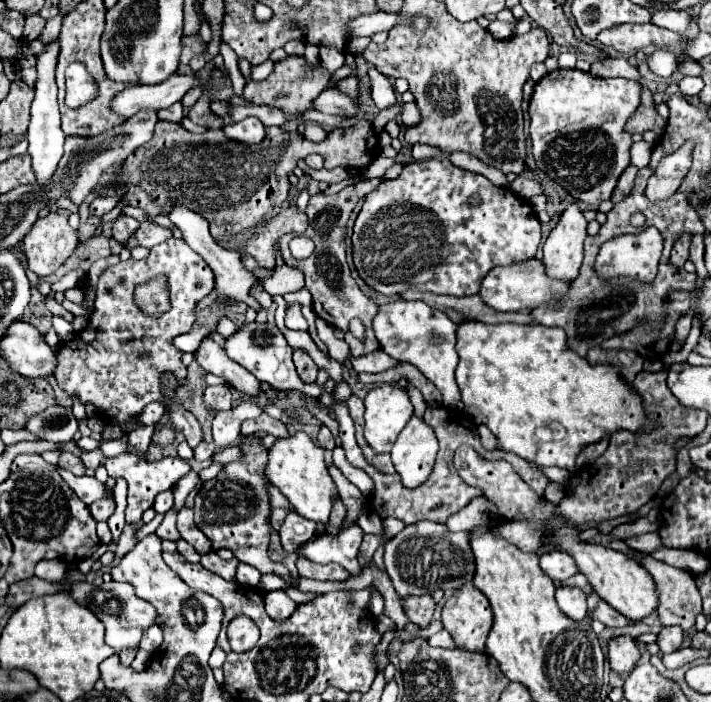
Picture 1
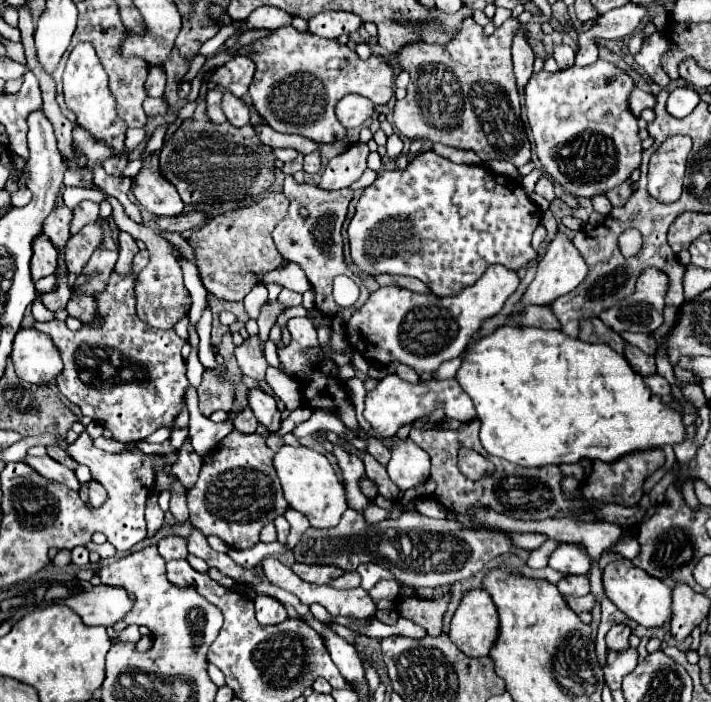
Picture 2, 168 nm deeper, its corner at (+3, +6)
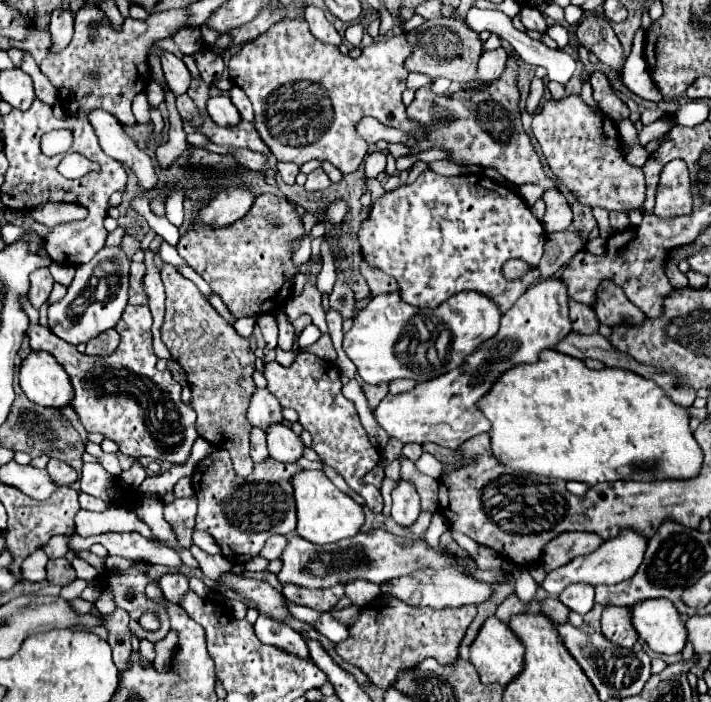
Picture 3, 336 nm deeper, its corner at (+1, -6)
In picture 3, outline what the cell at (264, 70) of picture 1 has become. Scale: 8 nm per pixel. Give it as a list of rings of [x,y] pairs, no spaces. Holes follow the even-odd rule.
[[[233,84],[233,86],[229,88],[229,98],[231,98],[233,104],[237,106],[241,118],[247,120],[247,122],[253,122],[253,108],[251,108],[251,102],[249,102],[249,98],[245,96],[245,92]]]

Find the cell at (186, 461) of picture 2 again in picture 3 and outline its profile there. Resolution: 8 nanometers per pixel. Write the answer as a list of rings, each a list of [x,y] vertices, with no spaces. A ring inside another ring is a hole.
[[[197,496],[173,500],[171,504],[165,506],[163,516],[173,526],[173,530],[177,532],[179,544],[189,548],[191,546],[191,534],[195,528],[195,516],[197,516]]]

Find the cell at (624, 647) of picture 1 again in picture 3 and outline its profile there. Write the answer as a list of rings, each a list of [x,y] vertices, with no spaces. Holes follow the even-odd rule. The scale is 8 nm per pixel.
[[[605,606],[603,616],[601,616],[601,626],[603,626],[603,636],[623,648],[631,648],[637,642],[637,632],[631,626],[627,608],[619,606]]]

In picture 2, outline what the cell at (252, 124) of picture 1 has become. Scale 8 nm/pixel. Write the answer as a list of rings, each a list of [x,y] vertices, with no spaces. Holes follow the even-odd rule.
[[[223,92],[221,108],[223,108],[225,118],[233,126],[245,126],[245,124],[249,124],[249,108],[243,104],[243,100],[235,98],[231,92]]]

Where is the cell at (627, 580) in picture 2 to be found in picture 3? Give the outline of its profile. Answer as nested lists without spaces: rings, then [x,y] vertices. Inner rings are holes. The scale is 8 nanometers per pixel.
[[[641,600],[629,608],[631,624],[639,638],[659,654],[677,654],[685,648],[685,624],[669,600]]]

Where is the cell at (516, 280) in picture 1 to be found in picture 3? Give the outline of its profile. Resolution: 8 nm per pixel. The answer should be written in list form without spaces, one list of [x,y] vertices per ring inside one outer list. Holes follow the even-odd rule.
[[[397,292],[381,294],[371,298],[357,314],[353,328],[345,334],[343,350],[367,384],[391,382],[395,378],[427,382],[459,368],[465,362],[465,356],[473,354],[479,344],[497,332],[499,320],[501,310],[497,304],[479,292],[461,292],[435,310],[413,308],[411,304],[405,304]],[[433,354],[437,362],[433,362]]]

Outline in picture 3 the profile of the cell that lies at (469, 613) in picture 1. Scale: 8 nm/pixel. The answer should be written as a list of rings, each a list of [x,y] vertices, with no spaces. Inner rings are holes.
[[[489,616],[469,646],[469,662],[477,668],[477,674],[483,684],[499,682],[505,686],[523,668],[523,644],[517,640],[517,636],[509,630],[505,622],[501,622],[497,616]]]

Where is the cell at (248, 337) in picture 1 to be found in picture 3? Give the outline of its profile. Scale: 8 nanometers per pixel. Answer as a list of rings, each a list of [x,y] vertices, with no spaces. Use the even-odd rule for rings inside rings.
[[[257,388],[251,396],[246,418],[252,426],[259,426],[265,430],[269,424],[283,420],[281,404],[277,402],[277,398],[269,390]]]

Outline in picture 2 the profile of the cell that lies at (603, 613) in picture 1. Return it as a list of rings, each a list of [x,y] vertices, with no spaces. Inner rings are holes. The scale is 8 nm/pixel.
[[[587,594],[587,596],[583,596],[583,598],[579,598],[579,596],[565,596],[565,602],[567,602],[567,606],[569,606],[575,614],[579,614],[579,612],[591,612],[593,602],[595,602],[595,596],[593,596],[593,594]]]

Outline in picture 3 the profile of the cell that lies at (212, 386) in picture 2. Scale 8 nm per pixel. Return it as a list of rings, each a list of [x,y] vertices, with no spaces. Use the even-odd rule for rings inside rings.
[[[163,264],[161,280],[167,294],[161,336],[171,356],[187,372],[187,382],[193,392],[191,406],[197,412],[197,432],[213,446],[229,450],[235,472],[247,476],[253,470],[253,460],[249,458],[251,424],[245,420],[245,410],[255,390],[251,378],[255,370],[255,354],[251,352],[249,342],[215,312],[197,286],[181,276],[175,266]]]

